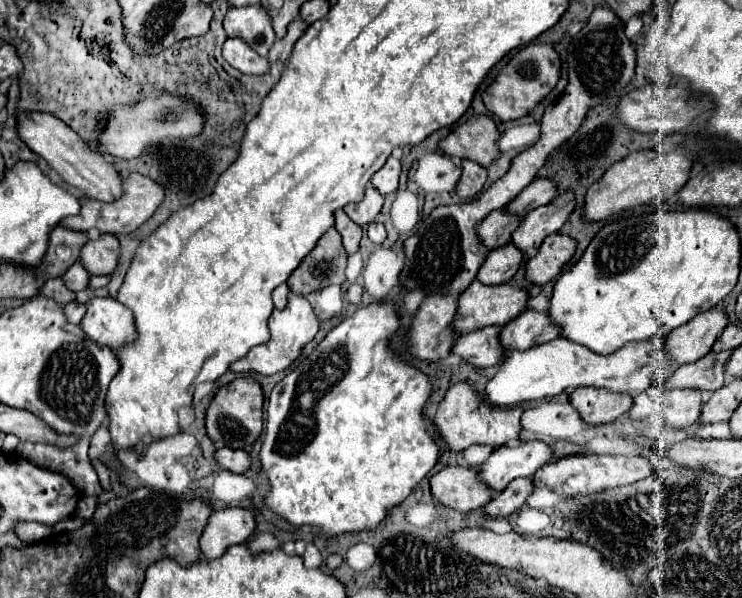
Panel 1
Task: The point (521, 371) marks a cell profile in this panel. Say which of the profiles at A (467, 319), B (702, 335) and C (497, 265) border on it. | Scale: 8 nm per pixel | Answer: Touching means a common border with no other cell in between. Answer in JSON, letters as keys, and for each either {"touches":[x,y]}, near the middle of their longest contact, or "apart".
{"A":"apart","B":{"touches":[667,352]},"C":"apart"}

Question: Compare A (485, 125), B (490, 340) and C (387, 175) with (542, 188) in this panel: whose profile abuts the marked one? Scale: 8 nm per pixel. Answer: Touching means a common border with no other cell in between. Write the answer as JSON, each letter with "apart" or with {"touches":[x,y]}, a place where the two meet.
{"A":"apart","B":"apart","C":"apart"}

